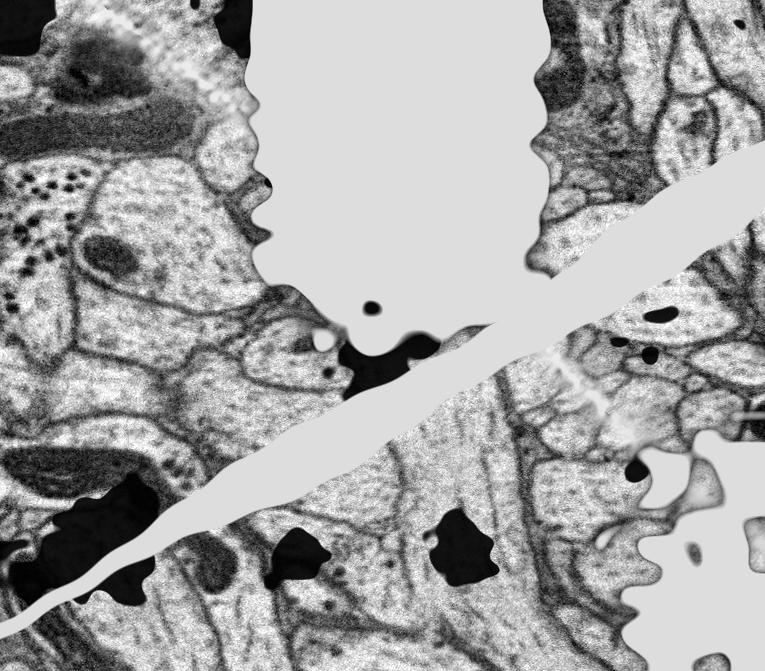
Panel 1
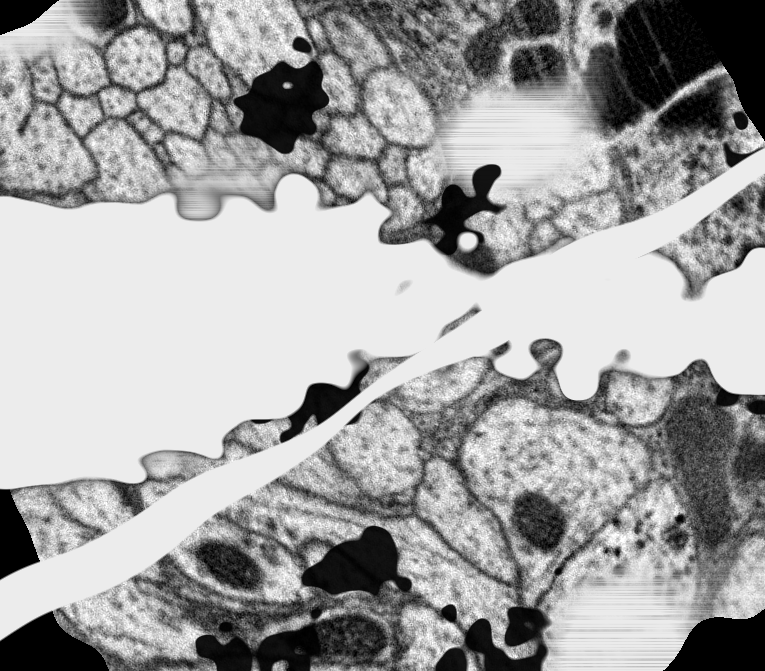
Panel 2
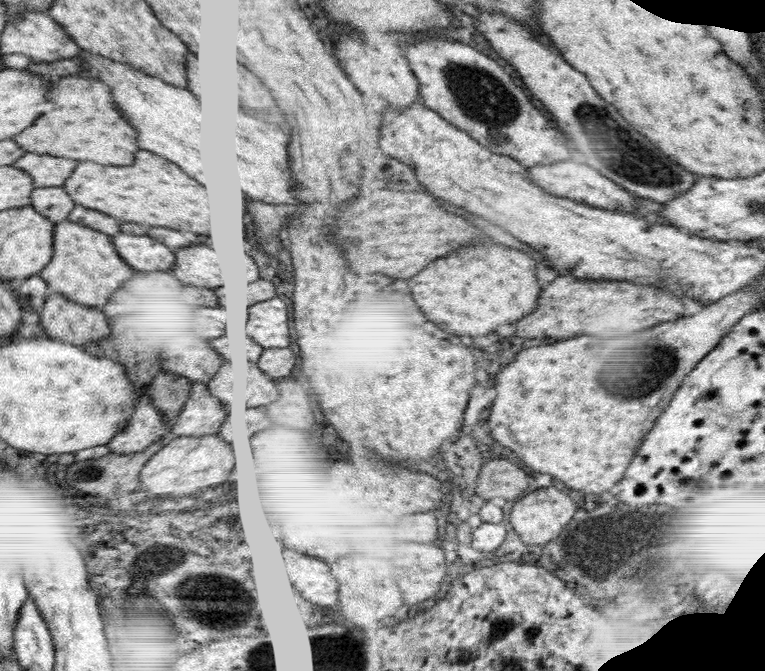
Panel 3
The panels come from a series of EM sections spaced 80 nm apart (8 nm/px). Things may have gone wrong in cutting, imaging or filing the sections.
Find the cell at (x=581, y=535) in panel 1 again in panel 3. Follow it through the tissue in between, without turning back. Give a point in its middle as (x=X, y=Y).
(x=155, y=192)

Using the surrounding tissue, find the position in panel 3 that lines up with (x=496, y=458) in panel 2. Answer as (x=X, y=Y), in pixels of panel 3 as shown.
(x=551, y=381)

